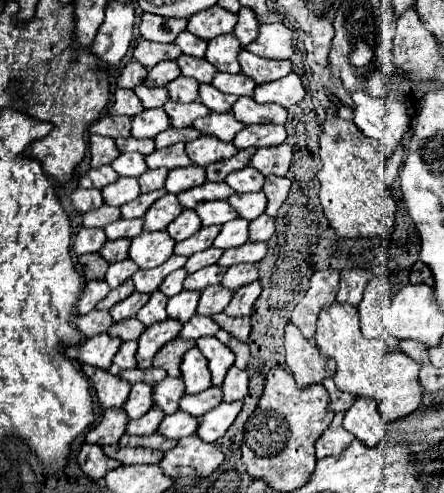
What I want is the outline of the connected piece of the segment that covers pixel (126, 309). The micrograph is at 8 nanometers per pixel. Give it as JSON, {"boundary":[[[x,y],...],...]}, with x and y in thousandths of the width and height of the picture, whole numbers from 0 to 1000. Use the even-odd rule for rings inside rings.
{"boundary":[[[304,590],[304,594],[291,598],[277,615],[255,619],[255,623],[245,627],[245,635],[250,635],[255,651],[273,651],[273,647],[304,643],[309,631],[331,615],[331,606],[336,606],[336,598],[327,598],[327,594],[309,594],[309,590]]]}

